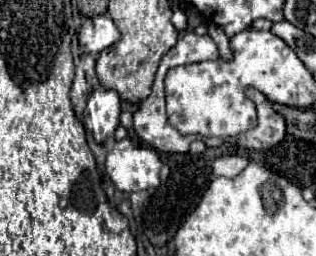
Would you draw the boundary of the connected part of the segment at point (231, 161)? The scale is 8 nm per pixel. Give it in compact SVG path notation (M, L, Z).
M226 155L214 161L214 175L222 175L222 177L236 177L238 173L242 173L248 165L248 157L242 155Z

